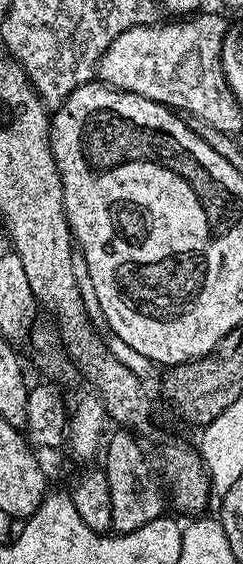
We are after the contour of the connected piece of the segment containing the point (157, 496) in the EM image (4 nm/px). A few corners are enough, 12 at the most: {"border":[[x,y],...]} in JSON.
{"border":[[130,431],[104,445],[112,529],[155,524],[164,493]]}

